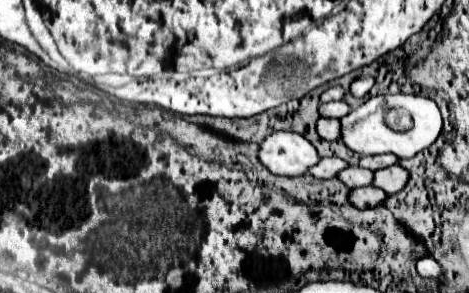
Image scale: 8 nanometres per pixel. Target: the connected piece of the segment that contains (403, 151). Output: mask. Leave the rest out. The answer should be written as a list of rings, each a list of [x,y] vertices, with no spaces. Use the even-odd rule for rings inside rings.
[[[375,95],[369,97],[361,107],[353,109],[349,115],[341,117],[341,143],[345,143],[345,147],[353,149],[359,155],[375,155],[375,153],[393,153],[399,159],[409,159],[415,157],[419,151],[427,149],[429,145],[435,143],[435,139],[441,133],[441,113],[439,107],[433,99],[429,97],[421,97],[421,95]],[[389,107],[401,107],[401,109],[409,109],[413,117],[413,127],[409,131],[391,131],[385,123],[383,123],[383,113]]]

